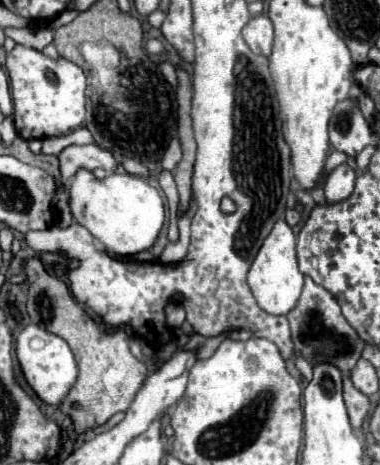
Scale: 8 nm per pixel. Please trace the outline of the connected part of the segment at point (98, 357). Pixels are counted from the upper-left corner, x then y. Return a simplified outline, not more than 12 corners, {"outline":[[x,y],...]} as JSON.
{"outline":[[29,258],[27,314],[61,336],[79,376],[73,430],[129,408],[147,378],[123,330],[105,334],[67,284]]}

